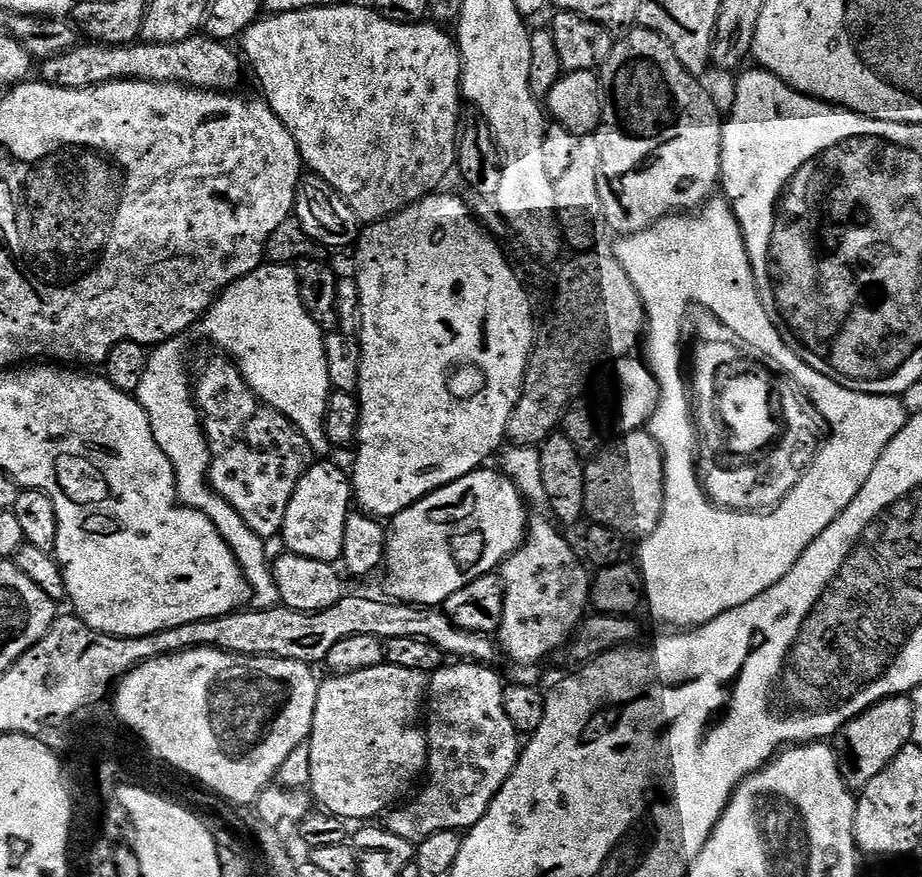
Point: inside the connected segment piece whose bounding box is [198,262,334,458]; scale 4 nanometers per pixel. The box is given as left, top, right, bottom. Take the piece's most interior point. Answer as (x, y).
(260, 322)

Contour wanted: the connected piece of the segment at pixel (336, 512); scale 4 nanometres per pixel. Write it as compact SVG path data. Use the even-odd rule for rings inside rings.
M316 462L298 482L294 498L286 509L286 522L282 533L284 548L302 558L314 558L331 564L340 560L342 538L346 534L346 522L354 504L354 493L349 473L336 464Z

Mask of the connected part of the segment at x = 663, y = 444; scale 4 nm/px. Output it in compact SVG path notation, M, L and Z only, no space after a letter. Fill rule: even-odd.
M713 198L691 214L667 216L646 230L633 236L619 237L615 242L615 258L622 262L622 270L630 274L630 282L634 282L634 290L638 290L644 303L650 336L652 332L646 363L660 387L660 405L648 421L646 431L656 439L664 456L664 509L658 530L638 544L638 567L644 578L646 608L652 611L654 619L664 624L676 624L672 626L691 630L758 598L792 569L794 562L798 562L800 555L819 538L822 530L831 526L846 506L854 502L858 490L866 486L866 478L870 478L870 470L874 470L878 458L882 458L882 450L886 450L888 443L904 429L904 402L894 396L871 396L846 390L846 386L838 386L838 382L826 378L826 374L818 374L818 370L802 362L800 355L784 341L774 322L770 322L770 314L766 314L762 306L752 263L744 245L744 234L727 199ZM688 300L704 300L716 317L727 328L734 330L737 341L745 340L749 349L755 350L761 357L769 356L792 379L795 387L805 396L816 399L816 404L828 412L832 428L836 428L836 436L832 444L828 444L828 452L820 456L820 464L816 464L808 480L804 480L804 484L788 496L788 504L784 504L776 516L768 516L768 520L763 520L759 512L730 512L723 506L715 508L708 501L709 493L694 472L691 461L694 430L690 430L690 420L694 416L691 411L680 412L689 404L690 398L676 373L676 368L680 368L680 348L676 348L676 340L680 340L680 312L684 312L684 304L688 304Z

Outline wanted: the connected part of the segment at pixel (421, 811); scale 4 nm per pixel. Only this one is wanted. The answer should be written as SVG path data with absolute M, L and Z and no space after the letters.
M452 662L431 673L426 693L428 767L424 789L386 816L388 831L398 838L419 842L442 830L473 828L516 768L522 740L506 718L502 706L505 681L496 670L475 662Z

